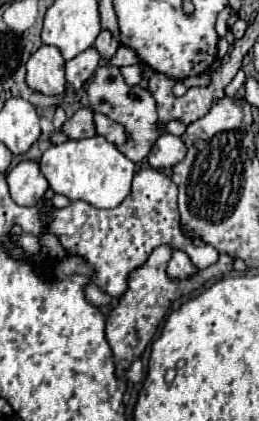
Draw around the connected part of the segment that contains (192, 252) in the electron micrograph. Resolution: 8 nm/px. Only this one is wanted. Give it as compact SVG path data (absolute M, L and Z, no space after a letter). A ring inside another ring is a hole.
M155 168L139 170L133 176L131 194L117 208L97 210L81 200L71 202L65 208L51 208L51 222L45 232L55 234L71 256L81 256L89 266L93 266L95 274L91 276L91 282L113 298L123 296L127 290L127 274L139 268L153 248L161 244L185 250L199 270L215 264L219 258L219 252L213 246L193 246L183 236L177 210L177 186L169 176Z

